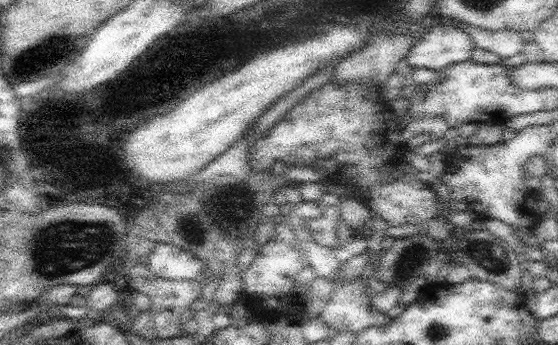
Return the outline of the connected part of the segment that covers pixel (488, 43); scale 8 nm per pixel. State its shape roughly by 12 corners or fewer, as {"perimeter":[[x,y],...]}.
{"perimeter":[[466,22],[456,24],[477,47],[503,59],[521,53],[525,34],[505,28],[493,32]]}

